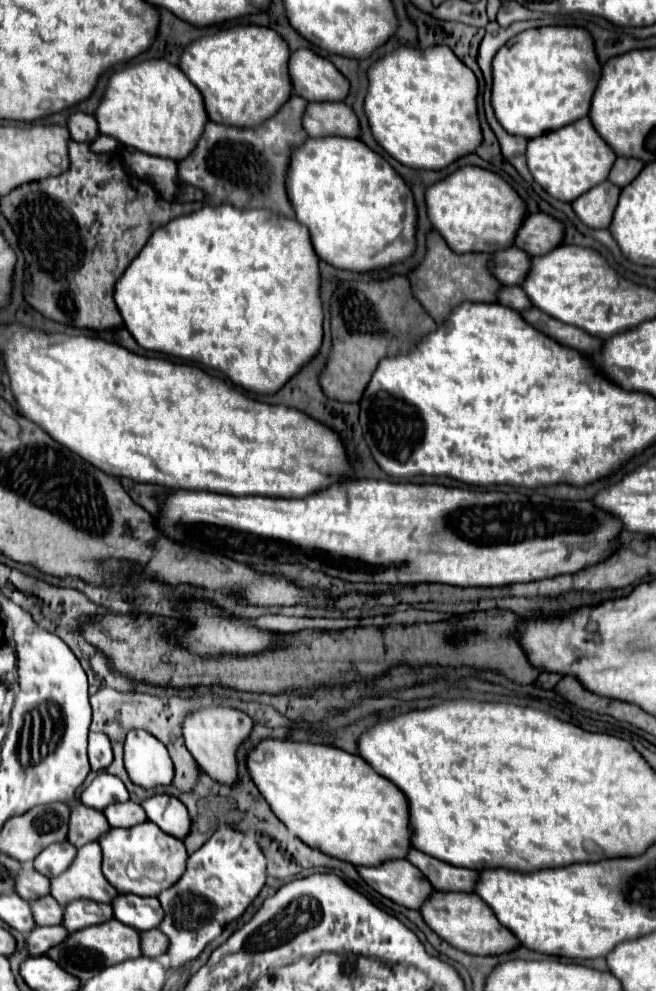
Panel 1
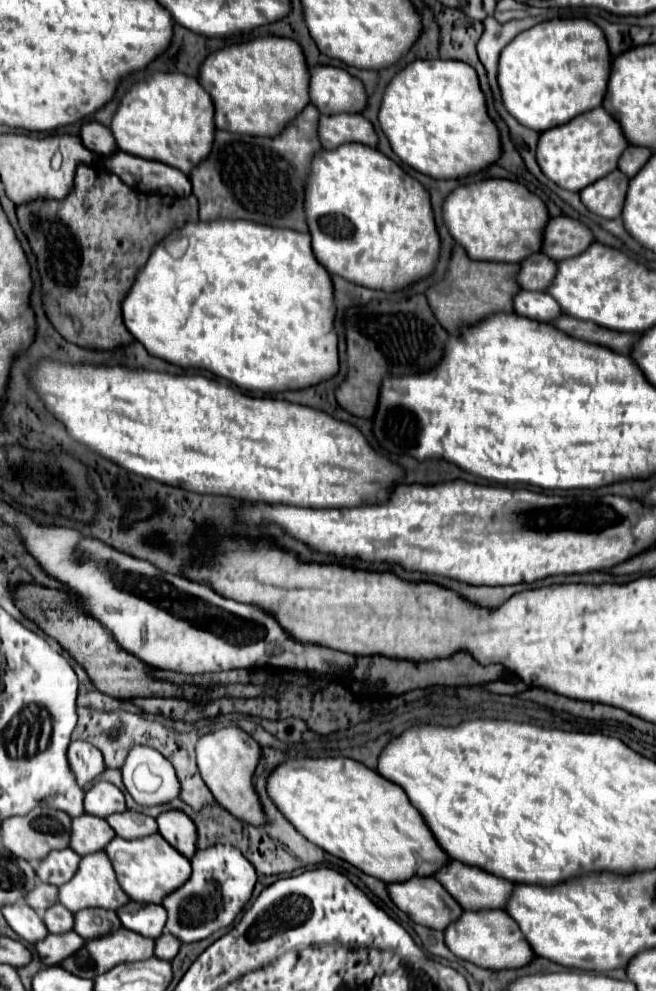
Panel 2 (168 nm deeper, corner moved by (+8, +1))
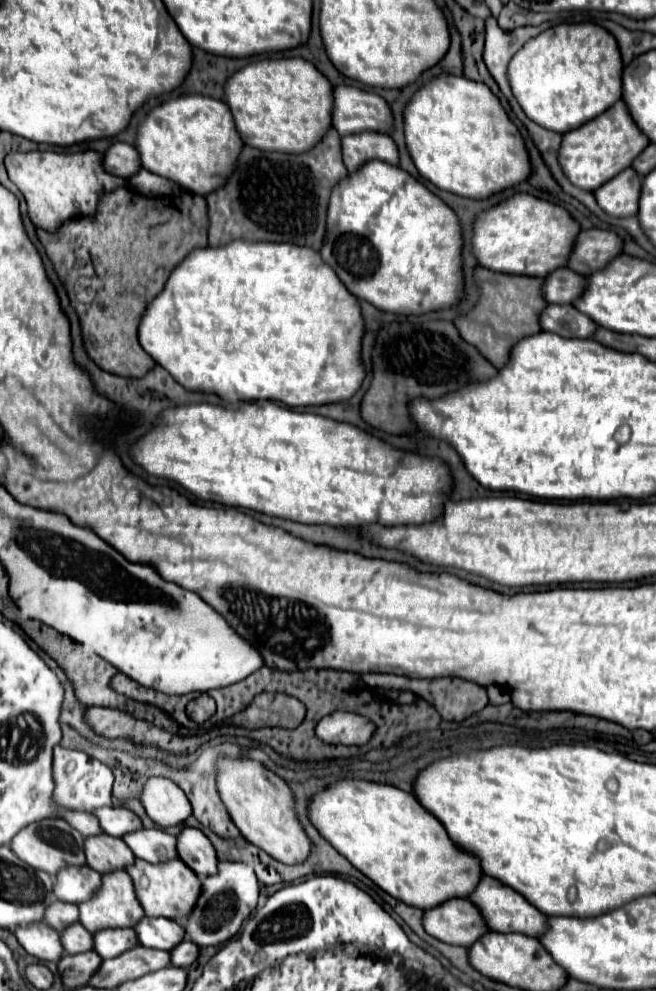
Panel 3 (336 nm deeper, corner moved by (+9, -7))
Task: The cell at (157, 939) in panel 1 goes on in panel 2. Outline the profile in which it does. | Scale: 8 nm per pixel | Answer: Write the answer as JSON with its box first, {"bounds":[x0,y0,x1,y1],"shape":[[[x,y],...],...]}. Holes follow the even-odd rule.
{"bounds":[156,933,180,959],"shape":[[[164,933],[162,937],[158,937],[156,939],[156,957],[160,957],[160,959],[174,959],[176,957],[176,953],[180,951],[180,939],[176,939],[174,935],[170,935],[170,933]]]}

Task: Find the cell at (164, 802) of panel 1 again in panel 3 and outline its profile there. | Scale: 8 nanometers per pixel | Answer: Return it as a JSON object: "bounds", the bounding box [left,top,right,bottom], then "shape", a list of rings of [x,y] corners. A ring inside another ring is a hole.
{"bounds":[177,827,217,879],"shape":[[[183,827],[183,831],[177,835],[177,855],[201,879],[217,871],[217,855],[213,845],[199,829]]]}

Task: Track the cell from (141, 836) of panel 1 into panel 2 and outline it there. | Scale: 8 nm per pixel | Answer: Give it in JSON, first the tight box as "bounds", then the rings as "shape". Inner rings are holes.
{"bounds":[106,833,192,905],"shape":[[[156,833],[152,837],[134,839],[134,841],[116,837],[106,847],[106,853],[114,865],[120,887],[126,891],[126,895],[132,901],[138,901],[138,903],[160,905],[166,895],[176,891],[178,887],[182,887],[186,883],[186,879],[190,879],[190,875],[192,875],[190,861],[182,853],[178,853],[170,843],[166,843],[160,833]]]}

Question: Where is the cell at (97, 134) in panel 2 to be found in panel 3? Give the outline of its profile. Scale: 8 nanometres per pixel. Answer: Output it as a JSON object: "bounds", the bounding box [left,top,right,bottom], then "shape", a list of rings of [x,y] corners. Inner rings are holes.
{"bounds":[103,141,141,179],"shape":[[[115,141],[113,145],[109,145],[109,149],[103,155],[103,167],[111,175],[127,179],[127,177],[131,177],[133,173],[137,173],[141,169],[141,163],[139,163],[137,157],[139,155],[131,145]]]}

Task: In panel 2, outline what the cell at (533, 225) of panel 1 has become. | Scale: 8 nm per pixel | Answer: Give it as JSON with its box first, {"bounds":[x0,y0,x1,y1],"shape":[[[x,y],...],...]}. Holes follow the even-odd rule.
{"bounds":[544,217,594,261],"shape":[[[554,217],[544,231],[544,253],[554,261],[564,261],[584,253],[594,243],[592,231],[572,217]]]}

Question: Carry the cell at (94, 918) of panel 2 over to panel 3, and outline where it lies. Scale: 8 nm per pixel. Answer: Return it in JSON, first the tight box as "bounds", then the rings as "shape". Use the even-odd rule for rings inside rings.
{"bounds":[93,929,137,959],"shape":[[[101,929],[93,933],[93,951],[97,951],[103,959],[117,957],[137,943],[133,929]]]}

